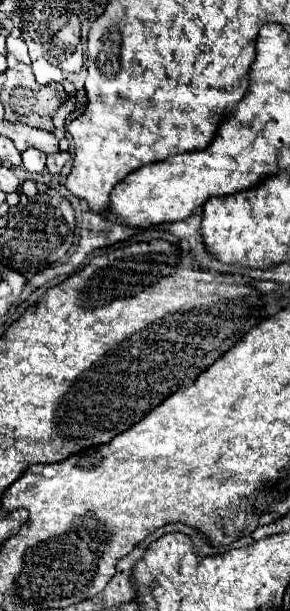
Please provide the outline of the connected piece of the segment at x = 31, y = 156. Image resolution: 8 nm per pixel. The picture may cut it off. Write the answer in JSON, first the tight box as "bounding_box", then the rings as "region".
{"bounding_box":[22,150,46,172],"region":[[[24,150],[22,152],[22,166],[28,172],[44,172],[46,170],[46,154],[40,150]]]}

